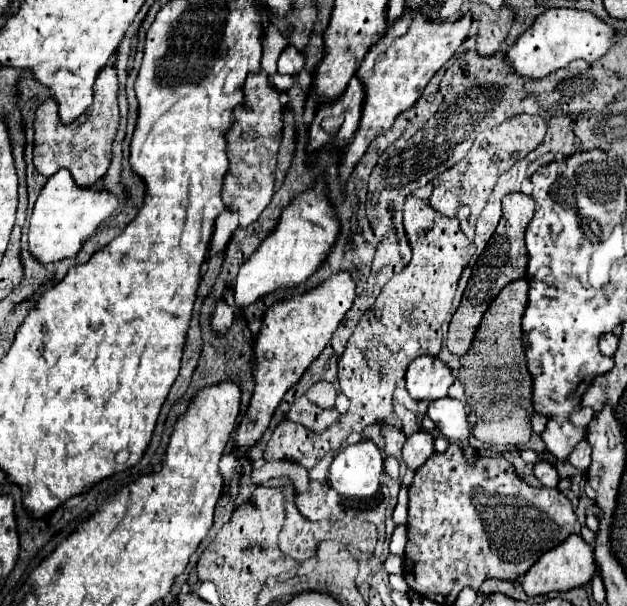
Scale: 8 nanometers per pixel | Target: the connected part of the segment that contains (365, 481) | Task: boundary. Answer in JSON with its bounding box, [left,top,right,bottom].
[328,440,384,498]

